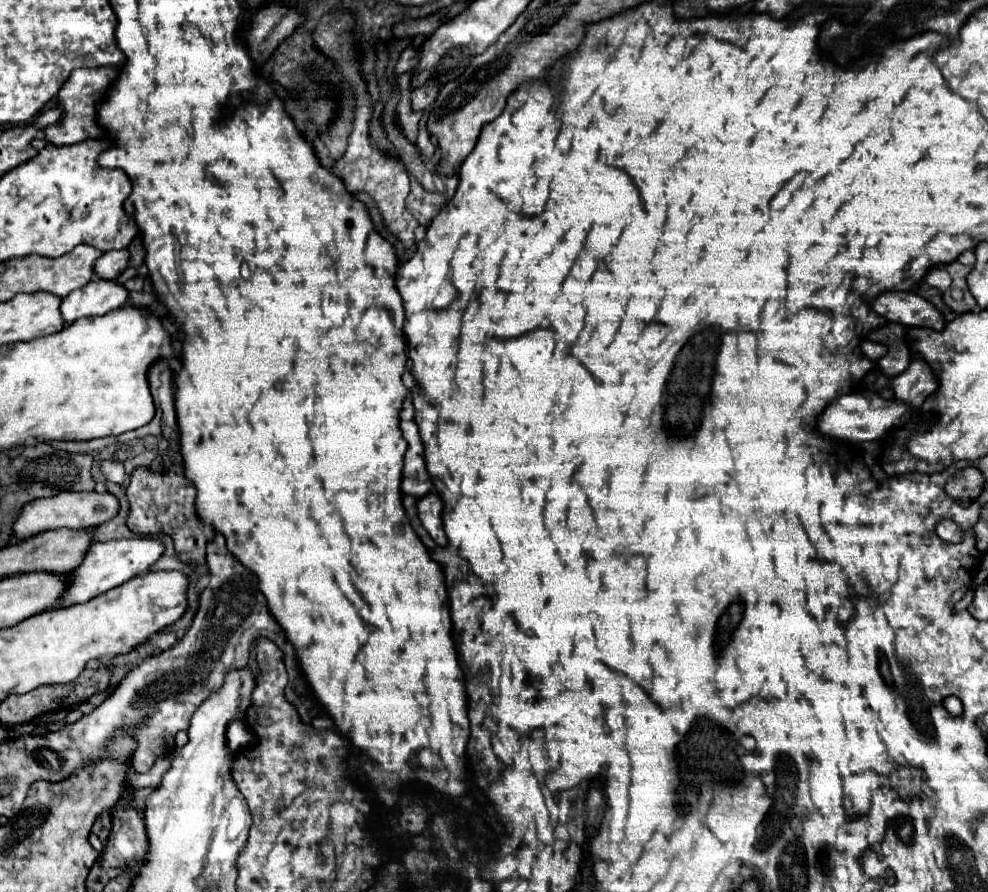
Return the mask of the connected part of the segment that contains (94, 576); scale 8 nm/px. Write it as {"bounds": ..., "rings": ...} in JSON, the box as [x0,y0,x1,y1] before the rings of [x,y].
{"bounds":[61,537,165,607],"rings":[[[133,537],[133,539],[115,539],[107,543],[93,543],[87,551],[83,563],[73,571],[73,583],[65,591],[65,599],[61,601],[61,607],[69,607],[75,603],[85,603],[97,595],[103,595],[105,591],[119,587],[121,583],[145,575],[153,563],[163,555],[165,545],[159,539],[153,537]]]}

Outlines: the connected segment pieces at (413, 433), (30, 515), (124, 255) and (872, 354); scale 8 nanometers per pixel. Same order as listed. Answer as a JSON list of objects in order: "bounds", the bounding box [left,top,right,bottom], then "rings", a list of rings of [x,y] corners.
[{"bounds":[401,421,433,499],"rings":[[[401,421],[401,431],[405,441],[409,443],[405,453],[405,465],[403,465],[403,479],[401,479],[401,491],[405,495],[413,495],[415,499],[421,499],[433,489],[431,477],[425,469],[423,459],[423,443],[417,433],[415,421]]]},{"bounds":[13,491,119,539],"rings":[[[61,491],[59,495],[55,497],[49,497],[49,499],[35,499],[33,503],[27,503],[19,515],[19,519],[15,521],[13,525],[13,535],[17,539],[29,539],[37,533],[43,533],[43,531],[49,531],[49,529],[61,529],[61,527],[67,527],[67,529],[89,529],[89,527],[97,527],[109,519],[113,519],[119,511],[119,499],[105,491],[105,493],[97,493],[97,491],[81,491],[81,493],[75,493],[75,491]]]},{"bounds":[95,249,129,279],"rings":[[[127,249],[107,251],[103,257],[97,259],[95,273],[101,279],[117,279],[119,273],[123,273],[127,269],[127,261],[129,261],[129,251]]]},{"bounds":[860,338,887,363],"rings":[[[865,338],[860,343],[861,351],[869,357],[873,362],[877,363],[878,359],[884,356],[884,352],[887,352],[887,347],[881,343],[873,342],[868,338]]]}]

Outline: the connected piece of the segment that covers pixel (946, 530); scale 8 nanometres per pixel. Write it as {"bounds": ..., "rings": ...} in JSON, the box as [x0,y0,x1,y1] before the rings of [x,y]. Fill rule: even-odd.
{"bounds":[937,521,963,543],"rings":[[[941,521],[939,525],[937,525],[937,535],[943,539],[943,541],[947,541],[947,543],[957,543],[957,541],[961,541],[961,535],[963,535],[963,531],[957,527],[957,525],[953,525],[953,521]]]}

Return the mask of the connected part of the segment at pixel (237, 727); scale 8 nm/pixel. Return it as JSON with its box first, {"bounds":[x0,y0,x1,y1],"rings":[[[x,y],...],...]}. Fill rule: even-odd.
{"bounds":[227,721,253,751],"rings":[[[233,721],[227,729],[227,741],[229,741],[229,749],[231,751],[239,751],[243,747],[247,747],[251,743],[253,735],[249,731],[249,727],[243,721]]]}

